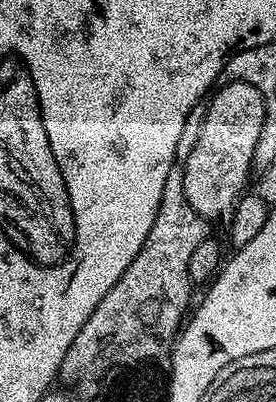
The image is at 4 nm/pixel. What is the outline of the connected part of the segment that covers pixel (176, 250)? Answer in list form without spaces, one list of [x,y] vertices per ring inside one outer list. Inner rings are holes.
[[[174,163],[172,170],[168,170],[168,182],[164,182],[164,194],[160,194],[156,222],[152,222],[152,230],[148,230],[148,238],[144,238],[140,254],[136,254],[132,266],[128,266],[120,282],[116,282],[116,286],[112,286],[112,290],[108,290],[108,294],[100,298],[100,306],[92,310],[88,322],[80,326],[80,334],[76,334],[72,346],[68,346],[68,354],[64,354],[61,379],[66,379],[70,384],[90,384],[94,376],[101,372],[109,373],[111,370],[122,370],[127,366],[150,362],[148,360],[153,356],[160,355],[162,351],[165,353],[173,345],[191,307],[192,285],[188,278],[188,258],[195,252],[196,246],[200,246],[200,242],[204,242],[211,235],[210,228],[206,219],[196,214],[192,206],[188,206],[188,198],[184,198],[182,164]]]

